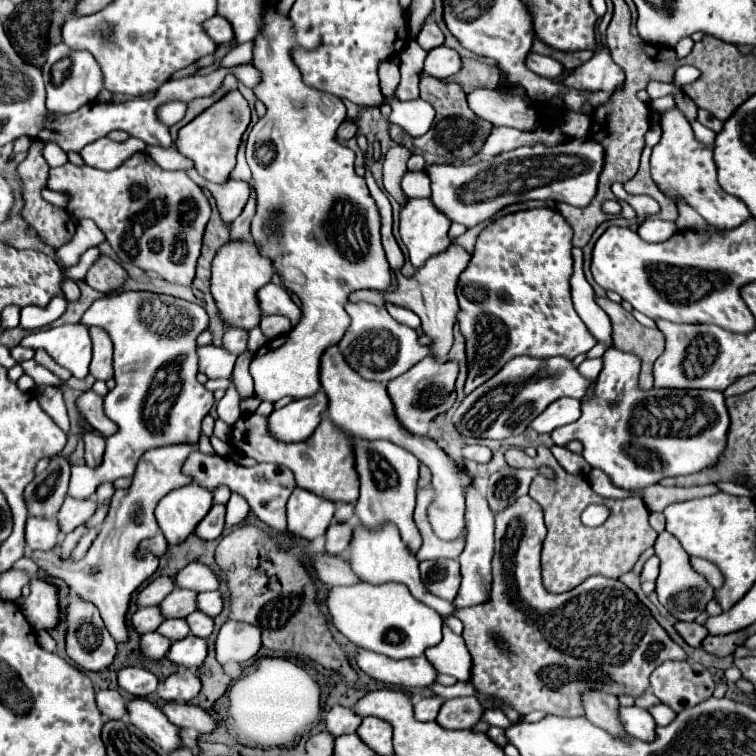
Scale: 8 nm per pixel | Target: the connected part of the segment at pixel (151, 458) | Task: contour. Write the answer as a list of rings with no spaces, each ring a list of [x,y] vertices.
[[[175,444],[175,446],[163,446],[163,448],[153,448],[149,452],[145,452],[145,456],[142,456],[141,462],[139,462],[139,470],[135,470],[131,488],[115,492],[115,498],[111,500],[111,508],[105,518],[105,524],[103,524],[97,540],[93,542],[93,546],[89,548],[89,552],[85,554],[85,558],[81,562],[63,564],[53,551],[36,552],[36,564],[39,569],[46,571],[49,576],[63,578],[75,594],[79,594],[85,600],[91,600],[99,608],[107,630],[119,644],[129,640],[125,614],[129,610],[133,592],[159,566],[159,560],[153,554],[147,554],[147,558],[137,558],[135,556],[137,546],[141,540],[151,538],[155,532],[159,532],[159,526],[157,526],[157,520],[153,514],[159,500],[167,492],[191,482],[191,478],[187,478],[187,474],[181,472],[183,462],[187,460],[187,454],[191,450],[195,450],[193,444]]]

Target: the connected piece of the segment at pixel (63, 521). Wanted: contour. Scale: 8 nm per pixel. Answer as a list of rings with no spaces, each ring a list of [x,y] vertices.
[[[67,496],[65,504],[57,516],[59,526],[61,526],[61,534],[69,534],[73,532],[77,526],[85,524],[97,510],[97,502],[95,498],[85,498],[85,500],[77,500]]]

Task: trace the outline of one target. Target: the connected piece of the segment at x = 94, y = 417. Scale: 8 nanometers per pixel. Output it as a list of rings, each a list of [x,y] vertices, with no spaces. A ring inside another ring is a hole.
[[[87,390],[77,398],[77,410],[85,418],[85,422],[101,436],[109,438],[111,434],[117,432],[115,424],[103,412],[103,396],[95,394],[93,390]]]

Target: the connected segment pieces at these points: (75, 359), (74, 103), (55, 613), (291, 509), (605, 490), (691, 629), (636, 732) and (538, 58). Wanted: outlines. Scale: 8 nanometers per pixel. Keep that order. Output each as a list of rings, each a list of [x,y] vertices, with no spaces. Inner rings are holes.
[[[81,324],[59,326],[51,330],[41,330],[25,336],[21,340],[25,348],[43,348],[47,354],[63,368],[67,368],[75,378],[85,378],[91,362],[91,338],[89,328]]]
[[[65,42],[51,46],[47,52],[47,62],[43,64],[43,78],[47,86],[47,108],[51,112],[69,114],[87,102],[93,102],[103,90],[103,72],[99,64],[87,50],[71,50]]]
[[[33,578],[31,580],[31,594],[25,598],[21,606],[27,622],[35,630],[49,630],[59,620],[59,606],[57,606],[57,588]]]
[[[295,488],[287,502],[287,526],[293,534],[307,540],[319,538],[329,528],[335,506],[335,502],[325,500],[323,496],[315,496],[313,492],[303,488]]]
[[[592,469],[590,472],[590,483],[592,489],[606,499],[624,499],[627,497],[640,497],[639,493],[633,494],[628,490],[613,486],[609,477],[599,469]]]
[[[677,622],[675,628],[683,636],[683,640],[689,646],[693,646],[693,648],[699,648],[701,642],[703,642],[703,638],[709,634],[707,628],[701,626],[701,624],[697,624],[697,622]]]
[[[619,706],[619,720],[627,734],[645,742],[655,738],[655,720],[647,710],[637,706]]]
[[[529,54],[529,58],[527,58],[527,66],[535,72],[535,74],[539,74],[539,76],[543,76],[543,78],[551,78],[551,80],[557,80],[557,78],[561,78],[561,74],[563,74],[563,64],[559,64],[557,60],[553,60],[551,56],[541,56],[541,54]]]

